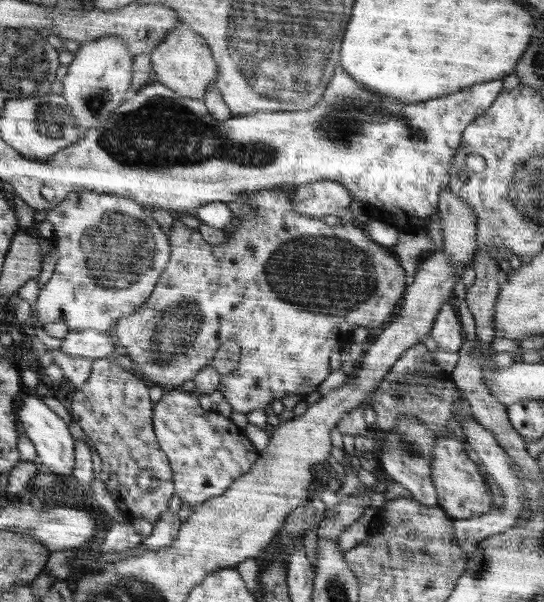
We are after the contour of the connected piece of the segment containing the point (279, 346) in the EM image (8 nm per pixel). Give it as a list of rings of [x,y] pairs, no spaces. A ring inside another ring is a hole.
[[[285,187],[265,188],[263,191],[245,191],[238,196],[237,201],[252,204],[256,210],[252,216],[241,216],[236,225],[235,231],[230,235],[230,239],[224,244],[209,244],[202,234],[196,228],[189,228],[179,219],[175,219],[169,234],[173,236],[173,264],[169,264],[169,268],[165,267],[165,276],[161,277],[161,284],[156,284],[157,288],[153,289],[153,296],[149,295],[147,302],[140,311],[135,312],[120,319],[113,327],[114,334],[118,340],[117,344],[124,346],[127,355],[135,364],[135,370],[151,381],[152,384],[160,386],[172,386],[179,388],[186,380],[191,380],[205,366],[212,364],[213,357],[217,349],[227,342],[230,338],[235,340],[240,348],[240,359],[237,368],[220,377],[218,390],[223,394],[225,401],[229,402],[232,412],[248,413],[257,408],[266,409],[271,407],[269,402],[275,398],[283,398],[287,394],[311,394],[319,388],[319,384],[331,374],[329,368],[329,352],[333,350],[333,346],[339,340],[345,340],[345,334],[351,332],[355,326],[367,328],[369,332],[373,328],[377,328],[379,324],[383,324],[391,312],[395,310],[397,302],[401,300],[405,286],[407,286],[407,276],[403,272],[404,268],[399,266],[399,262],[387,254],[379,243],[371,242],[361,228],[355,227],[351,222],[327,226],[317,218],[307,218],[307,216],[291,210],[291,200],[289,200],[289,192]]]

